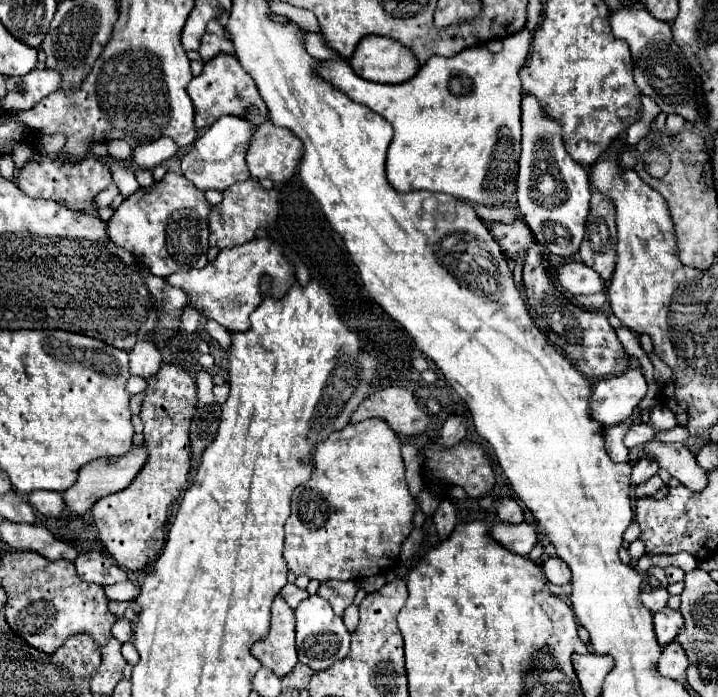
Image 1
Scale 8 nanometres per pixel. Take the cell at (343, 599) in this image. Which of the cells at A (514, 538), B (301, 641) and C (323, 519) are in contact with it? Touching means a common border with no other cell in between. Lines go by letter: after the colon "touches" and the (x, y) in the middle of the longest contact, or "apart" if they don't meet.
A: apart
B: touches (330, 605)
C: touches (340, 579)

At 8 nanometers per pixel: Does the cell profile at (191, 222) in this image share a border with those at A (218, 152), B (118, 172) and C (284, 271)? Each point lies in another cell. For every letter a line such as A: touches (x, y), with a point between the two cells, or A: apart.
A: touches (190, 181)
B: touches (132, 193)
C: touches (186, 269)

